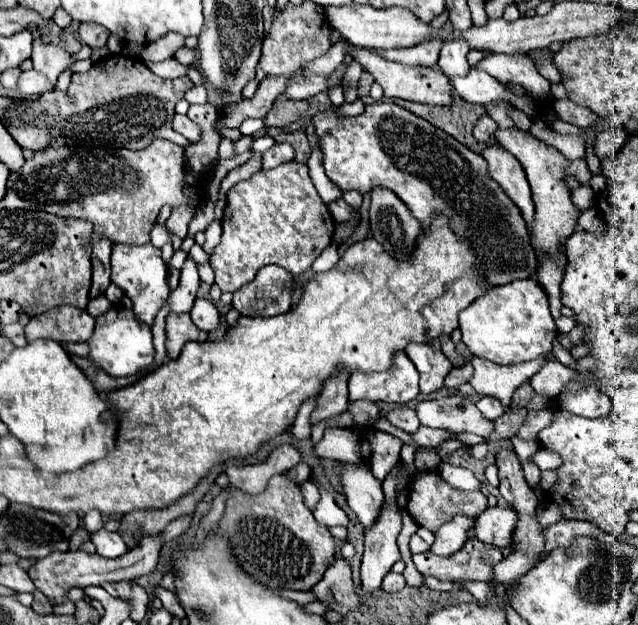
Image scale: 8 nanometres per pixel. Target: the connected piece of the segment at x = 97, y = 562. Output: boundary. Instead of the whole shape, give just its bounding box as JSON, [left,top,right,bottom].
[29,536,161,606]

